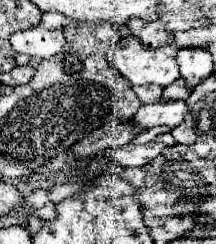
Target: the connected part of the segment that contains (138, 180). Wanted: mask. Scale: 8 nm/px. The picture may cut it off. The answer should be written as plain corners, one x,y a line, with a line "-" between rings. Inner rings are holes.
126,168
120,176
122,176
128,184
134,184
136,188
142,188
142,184
144,184
144,170
142,170
142,168

